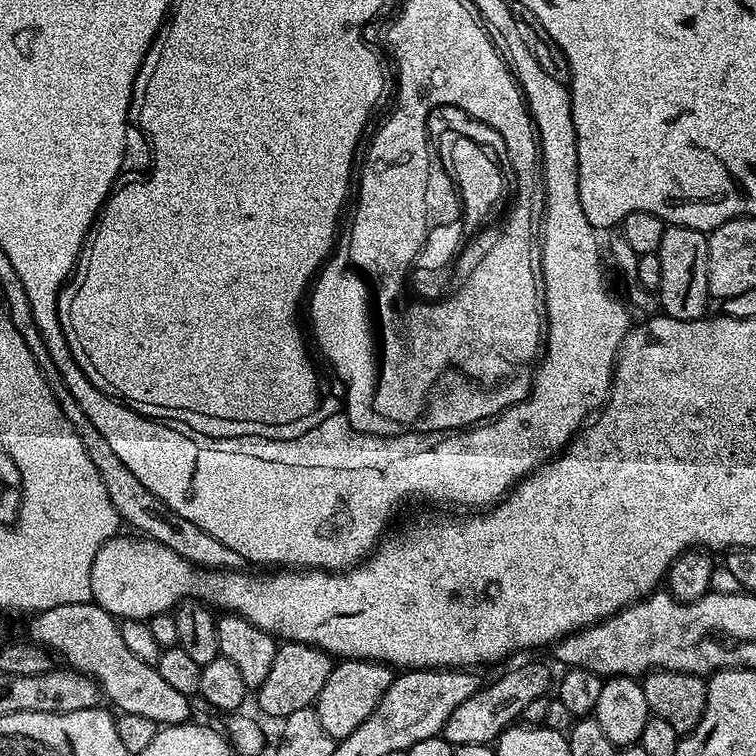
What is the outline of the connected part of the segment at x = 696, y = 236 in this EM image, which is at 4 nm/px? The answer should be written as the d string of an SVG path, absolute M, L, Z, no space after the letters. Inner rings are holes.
M681 224L665 227L662 246L658 255L661 258L661 284L658 289L663 315L679 320L703 320L709 311L708 303L708 237L703 232L687 228Z

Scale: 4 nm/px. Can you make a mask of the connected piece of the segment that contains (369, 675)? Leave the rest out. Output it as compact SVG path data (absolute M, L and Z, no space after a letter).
M344 658L333 663L330 678L326 678L326 686L322 686L314 705L318 722L322 722L322 730L326 730L326 734L337 742L354 734L354 730L358 730L358 726L362 726L362 722L374 714L378 702L382 702L382 694L390 690L393 679L393 669L379 660Z

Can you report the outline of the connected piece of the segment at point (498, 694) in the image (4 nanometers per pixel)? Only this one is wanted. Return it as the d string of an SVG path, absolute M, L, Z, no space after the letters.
M526 662L492 684L483 685L470 698L462 702L450 718L447 719L443 730L444 739L453 746L493 743L499 735L511 727L522 715L526 706L532 700L547 695L550 686L554 684L551 670L542 662Z

